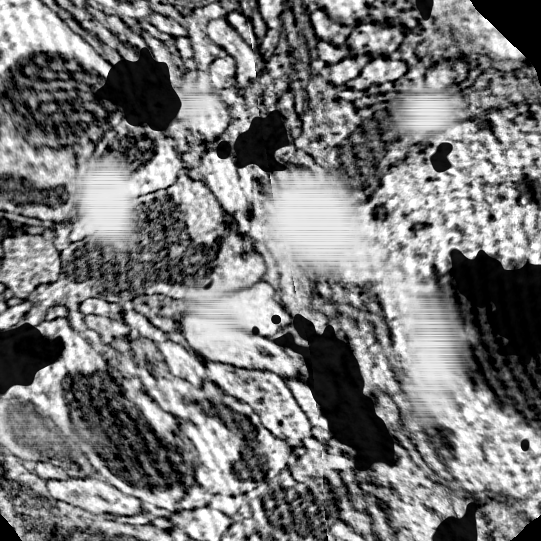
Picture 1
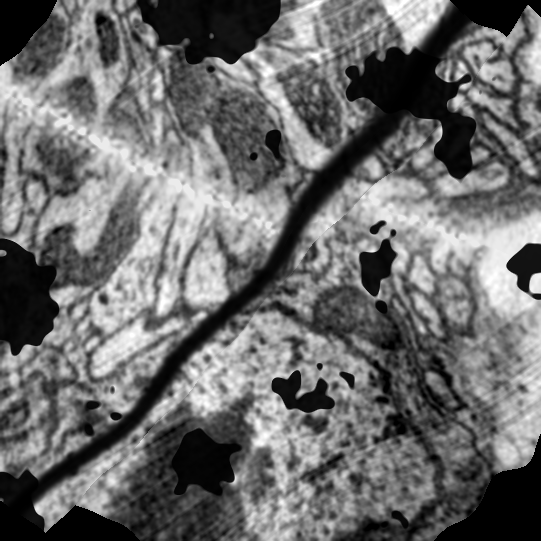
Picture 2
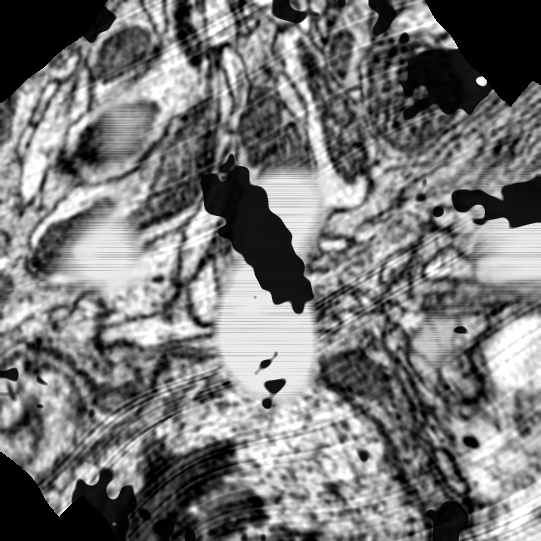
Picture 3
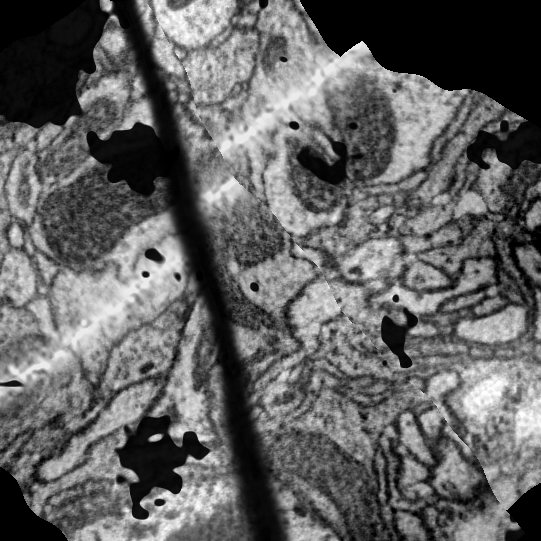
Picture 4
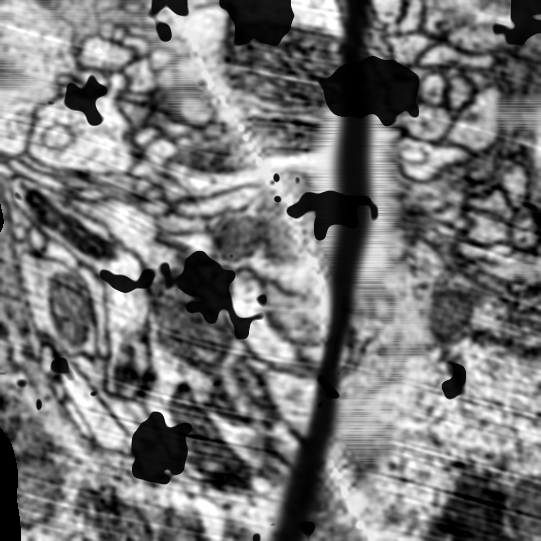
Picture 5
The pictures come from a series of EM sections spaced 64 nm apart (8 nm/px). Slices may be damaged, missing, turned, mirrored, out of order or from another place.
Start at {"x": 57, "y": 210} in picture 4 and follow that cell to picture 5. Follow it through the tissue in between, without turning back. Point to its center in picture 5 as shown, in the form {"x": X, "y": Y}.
{"x": 128, "y": 309}

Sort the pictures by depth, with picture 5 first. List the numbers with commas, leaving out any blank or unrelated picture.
5, 3, 2, 1, 4

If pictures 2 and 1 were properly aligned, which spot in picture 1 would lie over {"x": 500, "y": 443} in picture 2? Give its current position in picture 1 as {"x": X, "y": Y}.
{"x": 502, "y": 51}

